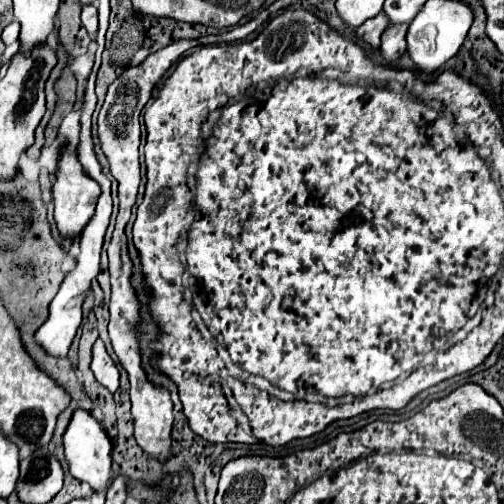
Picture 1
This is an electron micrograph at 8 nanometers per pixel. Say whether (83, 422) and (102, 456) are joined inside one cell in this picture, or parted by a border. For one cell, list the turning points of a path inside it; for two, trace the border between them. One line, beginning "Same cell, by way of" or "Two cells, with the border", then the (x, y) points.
Same cell, by way of (102, 455)

